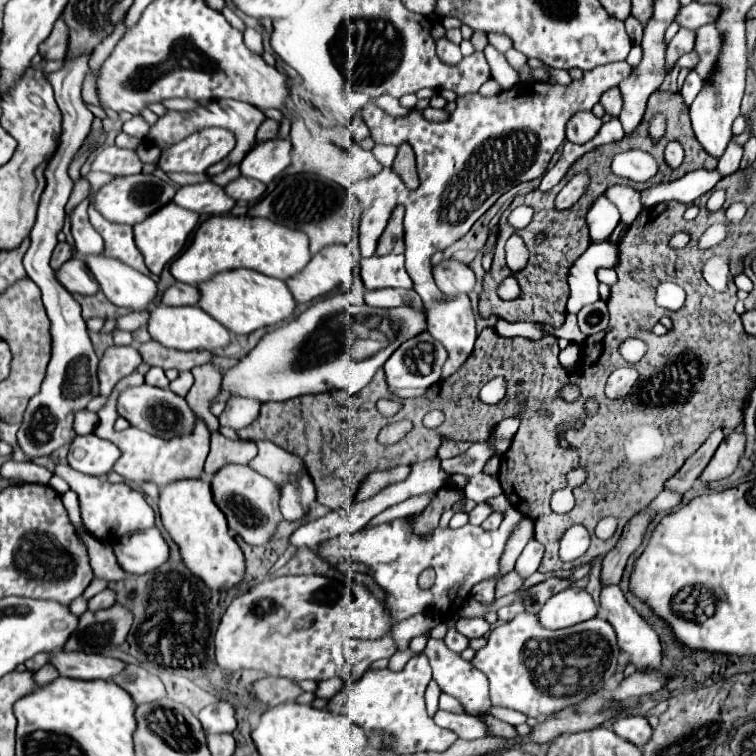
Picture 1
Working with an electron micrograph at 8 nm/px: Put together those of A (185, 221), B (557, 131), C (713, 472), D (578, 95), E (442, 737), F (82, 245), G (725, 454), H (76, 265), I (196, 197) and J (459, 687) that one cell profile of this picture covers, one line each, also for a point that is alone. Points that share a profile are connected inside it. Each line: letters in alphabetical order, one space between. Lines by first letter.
A
B D
C G
E
F
H
I
J

